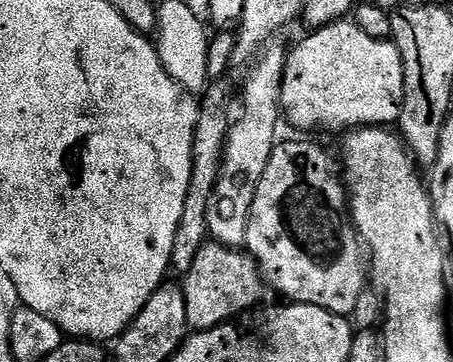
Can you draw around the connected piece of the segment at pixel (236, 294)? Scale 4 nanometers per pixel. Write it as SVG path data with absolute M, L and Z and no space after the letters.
M214 241L205 242L198 256L194 256L194 264L190 264L190 272L183 275L182 289L186 300L186 316L188 325L193 331L209 330L215 326L223 326L229 320L236 320L243 310L248 310L266 290L266 283L251 254L240 248L221 246Z

